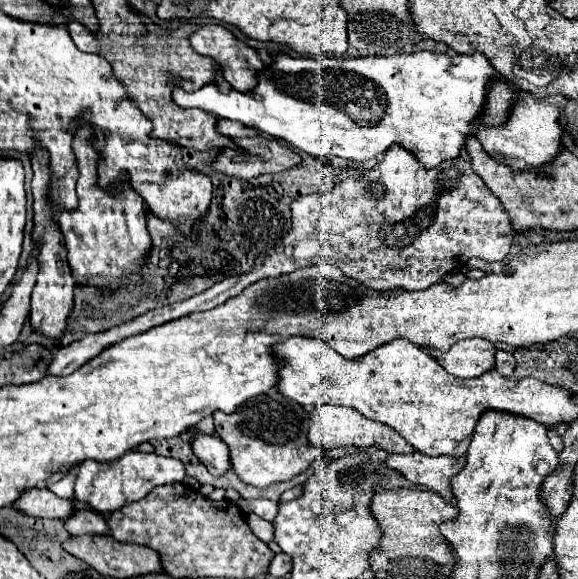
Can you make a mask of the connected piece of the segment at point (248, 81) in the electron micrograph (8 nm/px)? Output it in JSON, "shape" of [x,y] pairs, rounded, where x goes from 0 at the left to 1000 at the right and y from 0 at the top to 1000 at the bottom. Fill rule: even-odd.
{"shape":[[[374,43],[374,47],[343,47],[332,60],[329,60],[329,78],[336,81],[336,88],[360,95],[370,102],[370,109],[381,116],[388,136],[412,157],[433,157],[443,143],[443,123],[450,123],[457,116],[457,109],[450,105],[446,92],[429,81],[422,71],[415,71],[412,64],[405,64],[391,47]]]}

